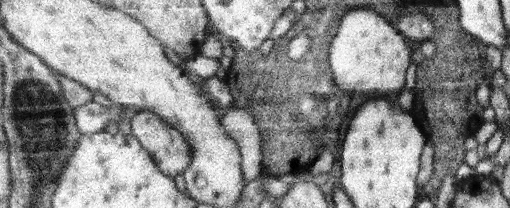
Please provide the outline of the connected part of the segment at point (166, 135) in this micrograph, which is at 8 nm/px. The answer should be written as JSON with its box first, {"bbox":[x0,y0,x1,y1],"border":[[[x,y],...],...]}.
{"bbox":[131,111,193,177],"border":[[[135,111],[131,116],[132,133],[153,155],[158,169],[170,177],[183,175],[193,162],[189,139],[157,113]]]}

